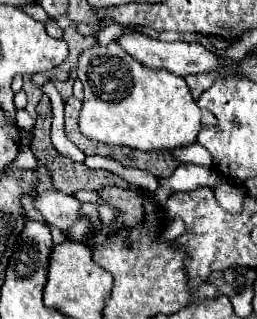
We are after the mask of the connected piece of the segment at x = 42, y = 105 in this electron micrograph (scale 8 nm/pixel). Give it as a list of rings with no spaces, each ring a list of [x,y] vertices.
[[[44,95],[44,99],[36,105],[36,113],[38,113],[38,117],[36,117],[36,125],[34,125],[34,129],[32,129],[32,143],[30,143],[30,147],[32,147],[34,155],[36,155],[36,159],[48,169],[50,179],[52,179],[56,191],[66,193],[66,195],[74,195],[76,191],[82,191],[82,189],[84,189],[84,191],[98,191],[98,189],[102,189],[102,187],[106,187],[106,185],[118,185],[118,187],[130,189],[130,191],[134,191],[134,193],[140,193],[140,191],[142,191],[140,187],[124,181],[120,175],[116,175],[116,173],[112,173],[112,171],[106,171],[106,169],[88,169],[88,167],[84,167],[84,165],[76,165],[74,161],[62,157],[62,155],[54,149],[54,145],[52,145],[52,141],[50,141],[52,105],[50,105],[50,99],[48,99],[46,95]]]

